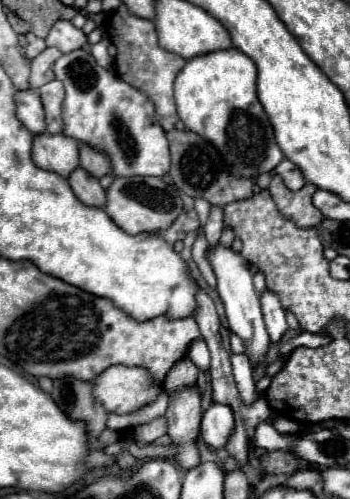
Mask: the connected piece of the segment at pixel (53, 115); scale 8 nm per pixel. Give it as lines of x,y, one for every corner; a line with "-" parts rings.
52,80
44,84
42,88
36,90
38,96
42,98
44,110
46,110
46,132
62,132
64,122
62,122
62,102
64,102
64,86
60,80

